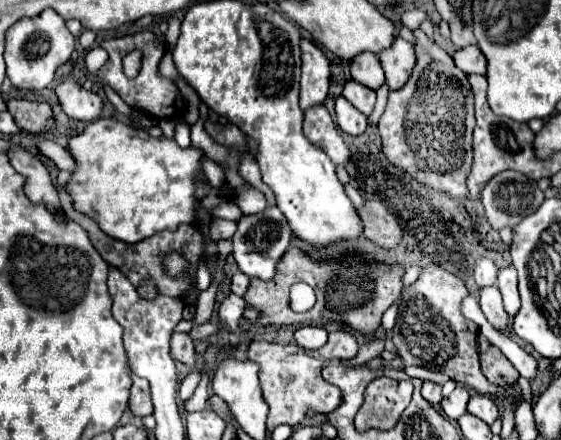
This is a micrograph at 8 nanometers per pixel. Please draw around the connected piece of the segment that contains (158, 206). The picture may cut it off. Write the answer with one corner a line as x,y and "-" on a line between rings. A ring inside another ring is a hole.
97,119
87,123
83,133
69,139
67,151
73,155
75,167
71,169
71,179
63,185
63,189
71,197
73,207
91,217
109,237
123,243
139,243
159,231
173,231
181,223
193,223
197,203
193,177
203,155
199,149
181,149
171,139
159,141
141,131
131,131
129,125
117,119

